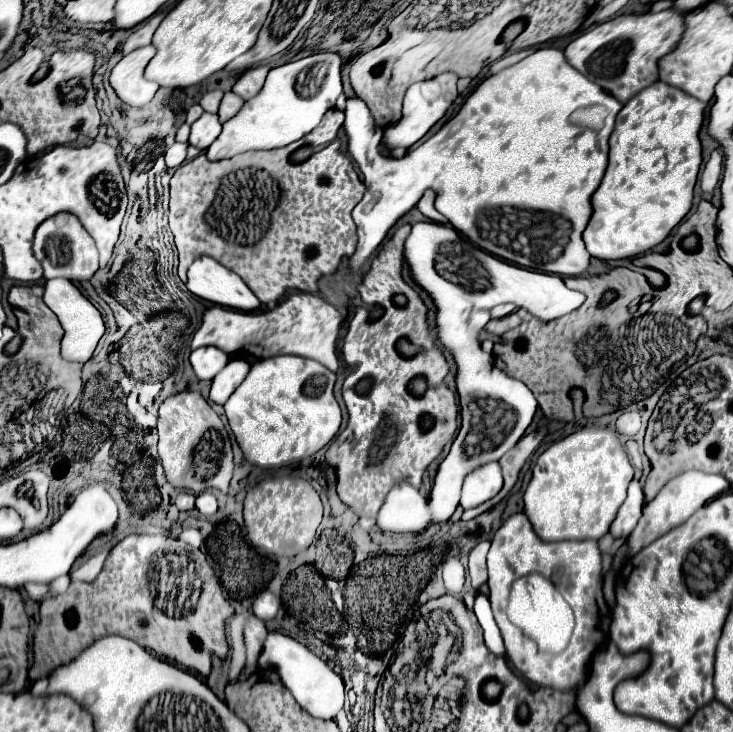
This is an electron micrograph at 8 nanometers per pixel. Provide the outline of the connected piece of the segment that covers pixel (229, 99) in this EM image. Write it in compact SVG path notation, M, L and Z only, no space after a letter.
M233 91L225 93L225 97L223 97L223 101L221 101L221 107L219 107L219 113L217 113L217 115L219 115L219 121L225 123L225 121L231 119L233 115L237 115L241 107L243 107L243 99L241 99L239 95L235 95Z

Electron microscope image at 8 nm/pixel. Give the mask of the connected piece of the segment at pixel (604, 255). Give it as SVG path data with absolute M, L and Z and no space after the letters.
M657 81L637 93L617 115L615 129L609 139L609 167L599 189L591 197L593 215L587 229L583 231L583 241L587 251L599 259L625 259L649 251L661 243L671 229L687 215L691 209L693 187L701 167L701 143L699 129L703 123L705 103L671 87L663 81Z

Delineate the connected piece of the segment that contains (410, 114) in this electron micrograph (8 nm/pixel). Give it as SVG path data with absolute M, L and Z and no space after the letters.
M441 73L429 81L421 81L421 83L413 83L407 93L405 93L405 101L403 101L403 117L387 127L385 135L383 135L383 141L389 149L393 147L403 147L403 149L409 149L413 143L417 143L443 115L445 111L451 107L451 103L455 101L457 97L457 75L455 73Z

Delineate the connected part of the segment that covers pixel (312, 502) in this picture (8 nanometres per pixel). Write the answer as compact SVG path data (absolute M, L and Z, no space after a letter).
M275 477L253 485L245 497L245 529L253 547L283 557L295 557L305 551L315 539L317 527L323 517L323 505L317 491L301 477Z

